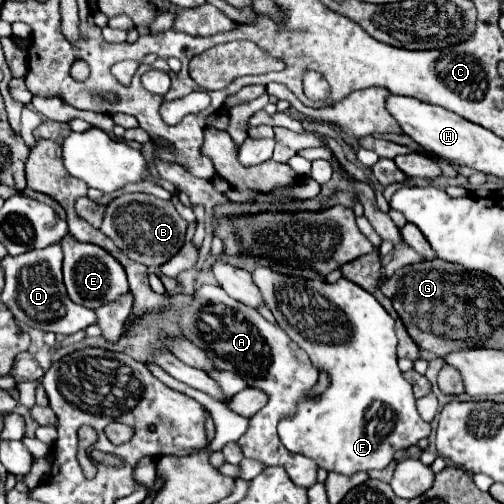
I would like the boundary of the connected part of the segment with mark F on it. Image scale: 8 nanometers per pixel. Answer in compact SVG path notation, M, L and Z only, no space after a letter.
M256 268L252 278L256 280L256 286L260 288L278 326L310 356L318 370L326 370L330 374L332 382L330 388L314 402L302 402L292 418L284 418L280 422L278 436L290 452L312 458L318 468L324 468L326 472L340 472L348 476L360 470L382 470L394 460L398 450L418 444L418 440L430 436L430 424L418 416L412 386L404 380L398 368L398 338L394 332L394 318L370 292L346 278L340 278L336 284L326 284L320 278L298 280L282 276L270 268Z

